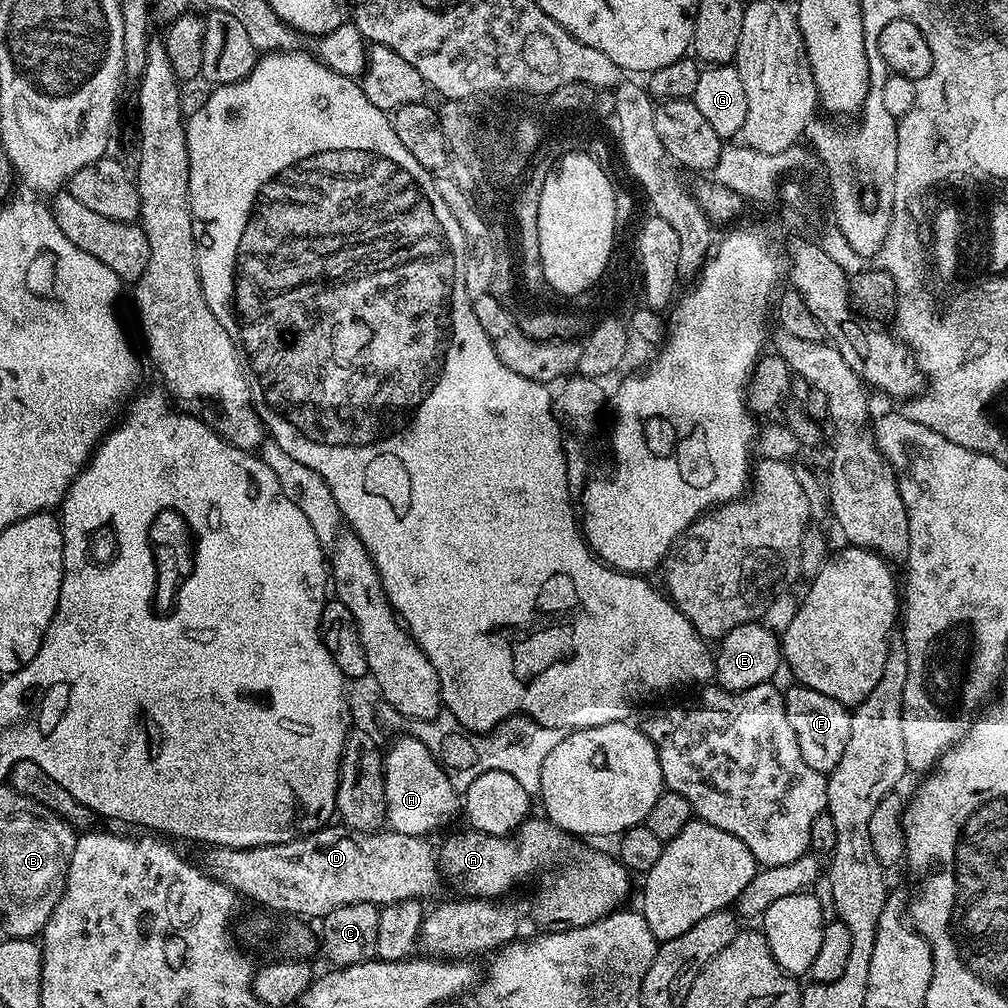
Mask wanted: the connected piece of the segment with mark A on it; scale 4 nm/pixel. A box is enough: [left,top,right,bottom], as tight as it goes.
[438,818,633,932]

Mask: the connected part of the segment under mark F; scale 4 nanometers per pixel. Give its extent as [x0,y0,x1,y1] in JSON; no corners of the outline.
[783,682,851,773]

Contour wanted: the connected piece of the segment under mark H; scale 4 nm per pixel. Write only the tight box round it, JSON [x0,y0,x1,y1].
[383,734,461,837]

